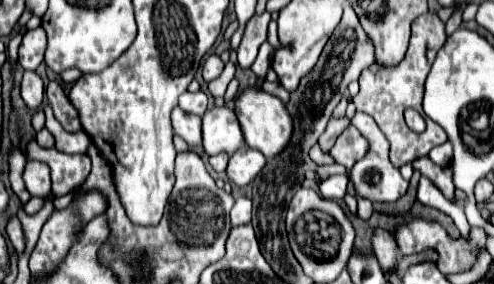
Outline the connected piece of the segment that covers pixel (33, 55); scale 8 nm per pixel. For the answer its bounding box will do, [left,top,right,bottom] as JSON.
[18,27,46,71]

